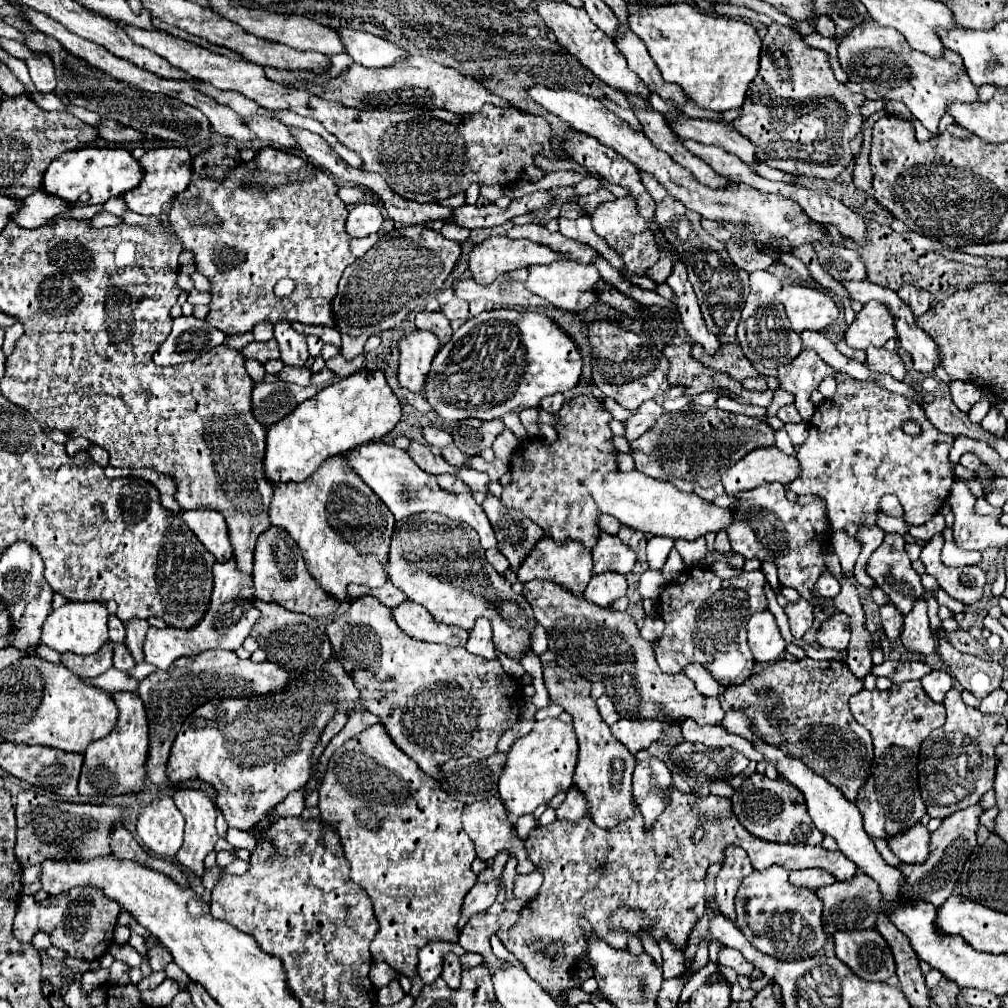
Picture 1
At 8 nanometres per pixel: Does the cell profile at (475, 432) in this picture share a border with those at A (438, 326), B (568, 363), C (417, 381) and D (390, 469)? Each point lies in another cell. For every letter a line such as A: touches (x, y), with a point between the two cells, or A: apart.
A: apart
B: touches (478, 418)
C: apart
D: apart

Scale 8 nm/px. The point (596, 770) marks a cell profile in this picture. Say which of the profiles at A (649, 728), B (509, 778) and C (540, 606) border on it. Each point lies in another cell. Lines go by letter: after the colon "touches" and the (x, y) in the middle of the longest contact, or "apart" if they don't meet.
A: touches (619, 741)
B: touches (577, 751)
C: touches (571, 672)

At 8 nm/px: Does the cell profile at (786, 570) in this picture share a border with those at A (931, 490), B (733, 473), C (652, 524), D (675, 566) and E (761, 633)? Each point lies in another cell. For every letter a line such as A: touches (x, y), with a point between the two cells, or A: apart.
A: touches (825, 513)
B: touches (761, 486)
C: touches (733, 517)
D: apart
E: apart

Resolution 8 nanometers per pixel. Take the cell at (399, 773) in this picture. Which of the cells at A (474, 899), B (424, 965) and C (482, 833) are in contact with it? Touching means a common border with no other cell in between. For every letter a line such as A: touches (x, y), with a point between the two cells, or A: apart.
A: touches (464, 897)
B: touches (424, 946)
C: touches (466, 832)

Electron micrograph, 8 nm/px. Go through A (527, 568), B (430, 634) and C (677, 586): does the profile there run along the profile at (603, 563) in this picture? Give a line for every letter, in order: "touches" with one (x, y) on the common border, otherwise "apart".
A: touches (592, 562)
B: apart
C: apart

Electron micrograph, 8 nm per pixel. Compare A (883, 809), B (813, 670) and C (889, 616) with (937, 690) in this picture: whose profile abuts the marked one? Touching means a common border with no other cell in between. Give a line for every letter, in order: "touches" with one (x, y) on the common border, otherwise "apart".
A: touches (927, 694)
B: apart
C: apart

